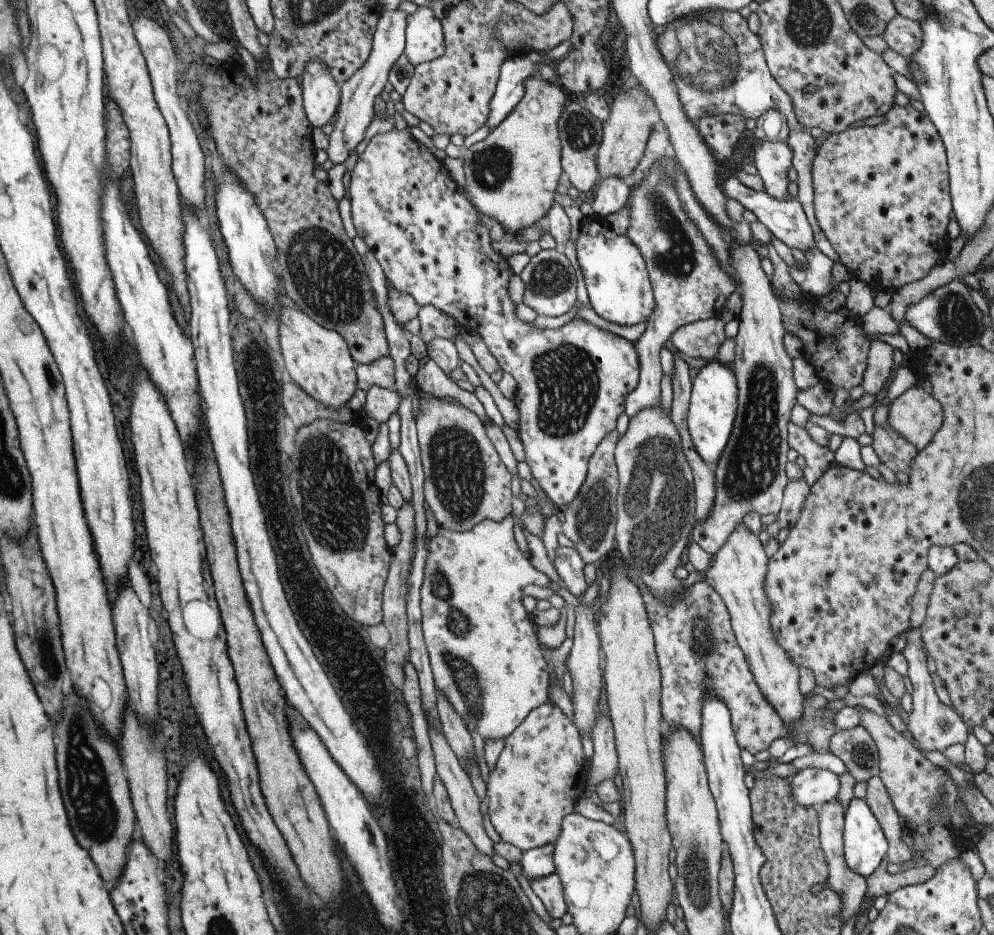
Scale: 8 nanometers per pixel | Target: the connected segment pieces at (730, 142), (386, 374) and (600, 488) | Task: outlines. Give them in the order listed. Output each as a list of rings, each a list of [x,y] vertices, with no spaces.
[[[724,113],[700,117],[696,120],[696,127],[714,158],[720,161],[732,156],[747,128],[745,120],[739,114]]]
[[[388,354],[366,365],[357,365],[358,388],[368,390],[371,386],[378,385],[394,390],[395,364]]]
[[[614,429],[606,434],[594,454],[590,457],[586,480],[576,494],[574,502],[561,509],[562,534],[574,542],[584,564],[600,565],[600,560],[607,560],[607,554],[614,546],[619,476],[615,462],[615,448],[619,432]]]

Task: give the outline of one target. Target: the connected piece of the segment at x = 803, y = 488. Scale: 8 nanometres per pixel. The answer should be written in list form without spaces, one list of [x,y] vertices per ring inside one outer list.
[[[789,480],[784,489],[781,509],[774,523],[767,526],[769,538],[777,539],[784,528],[791,529],[800,516],[804,501],[810,492],[809,484],[804,480]]]

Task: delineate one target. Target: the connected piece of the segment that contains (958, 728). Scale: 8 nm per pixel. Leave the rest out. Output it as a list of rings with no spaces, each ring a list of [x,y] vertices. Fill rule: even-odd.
[[[911,628],[906,636],[906,648],[903,650],[904,658],[907,660],[908,678],[914,687],[912,688],[912,710],[906,718],[907,730],[924,752],[943,751],[950,745],[965,746],[968,740],[968,726],[952,706],[943,704],[936,695],[932,677],[928,671],[927,649],[924,647],[920,628]]]

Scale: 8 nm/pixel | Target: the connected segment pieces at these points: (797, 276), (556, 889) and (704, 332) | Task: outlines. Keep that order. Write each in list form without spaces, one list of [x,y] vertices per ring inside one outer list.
[[[819,249],[804,252],[809,266],[806,269],[788,268],[792,280],[798,284],[805,296],[820,298],[832,292],[832,266],[834,261]]]
[[[556,872],[544,878],[532,878],[529,882],[534,894],[542,900],[544,908],[550,914],[549,918],[567,919],[568,906],[564,902],[564,886]]]
[[[721,317],[690,323],[676,330],[670,342],[688,358],[710,361],[727,339],[726,324]]]

